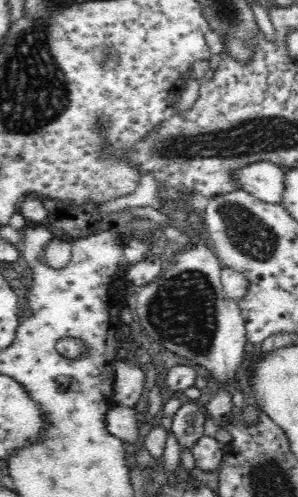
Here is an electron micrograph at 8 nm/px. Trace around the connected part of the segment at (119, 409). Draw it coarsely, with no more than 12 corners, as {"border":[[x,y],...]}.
{"border":[[114,404],[107,429],[129,449],[139,436],[134,409]]}

